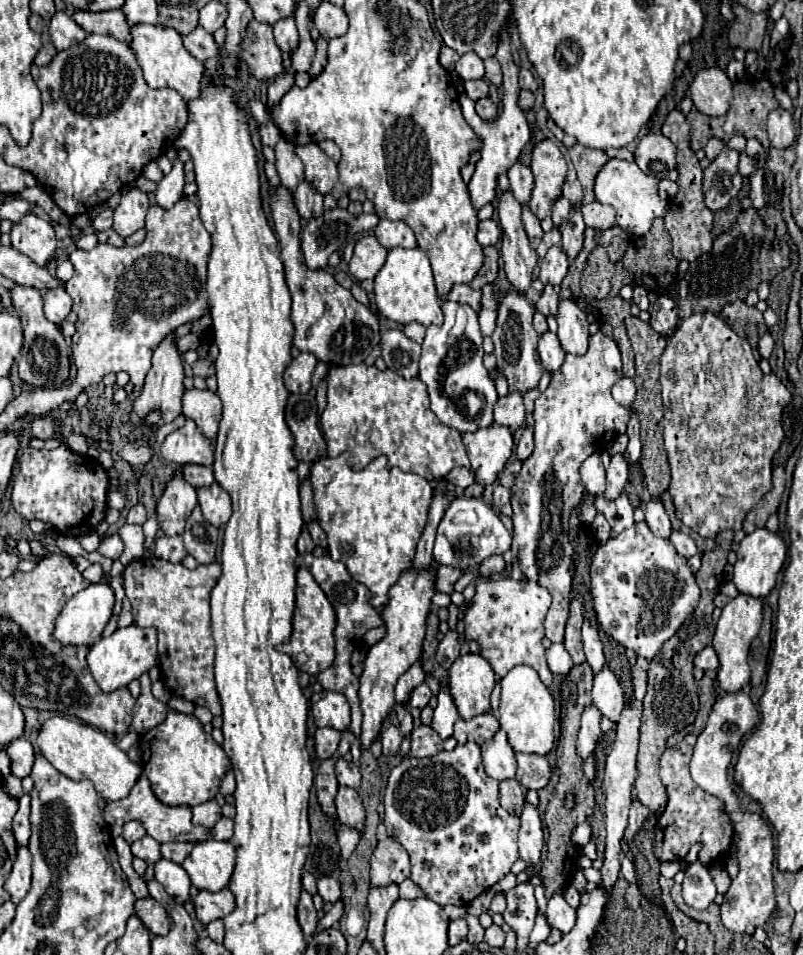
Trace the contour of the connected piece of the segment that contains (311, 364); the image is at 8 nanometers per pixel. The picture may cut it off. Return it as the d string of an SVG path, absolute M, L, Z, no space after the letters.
M299 353L289 367L285 369L285 387L291 393L307 393L311 389L311 375L317 365L317 357L313 353Z

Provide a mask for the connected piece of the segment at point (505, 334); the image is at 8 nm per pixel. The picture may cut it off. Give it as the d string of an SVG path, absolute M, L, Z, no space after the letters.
M511 289L507 295L503 295L499 309L497 309L497 327L491 335L495 343L495 357L497 357L497 367L503 369L509 381L511 391L521 391L525 393L527 389L533 389L537 381L543 375L543 367L537 355L537 333L533 329L533 315L535 315L535 305L527 301L527 297L515 289Z

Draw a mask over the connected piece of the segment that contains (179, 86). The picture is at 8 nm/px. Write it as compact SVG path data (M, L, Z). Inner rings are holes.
M133 25L131 27L131 43L129 47L135 51L143 77L153 89L175 89L185 103L197 99L201 95L201 83L205 77L205 63L195 59L181 41L181 35L173 29L165 29L159 25Z

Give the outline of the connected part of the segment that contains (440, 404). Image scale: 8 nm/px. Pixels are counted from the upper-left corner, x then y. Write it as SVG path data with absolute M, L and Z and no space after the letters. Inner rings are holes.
M459 305L451 317L457 317L457 323L453 329L449 329L449 323L437 327L427 327L427 335L423 341L421 361L419 361L418 377L427 385L427 393L431 399L431 411L449 427L465 433L465 431L477 431L479 427L487 427L493 423L493 405L497 401L495 381L489 377L489 371L483 367L483 335L479 331L477 313L471 307ZM467 393L475 393L481 399L479 411L465 409L465 401L461 401Z

